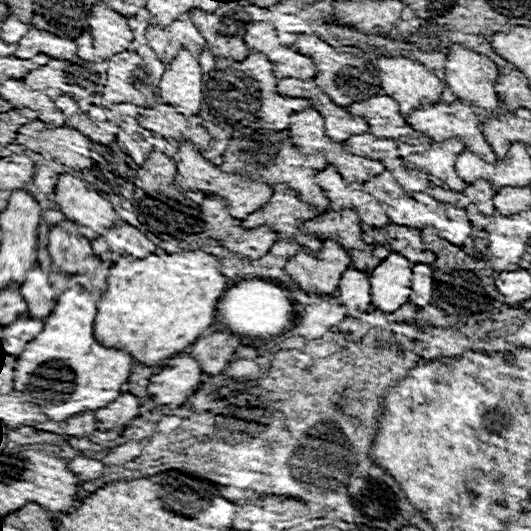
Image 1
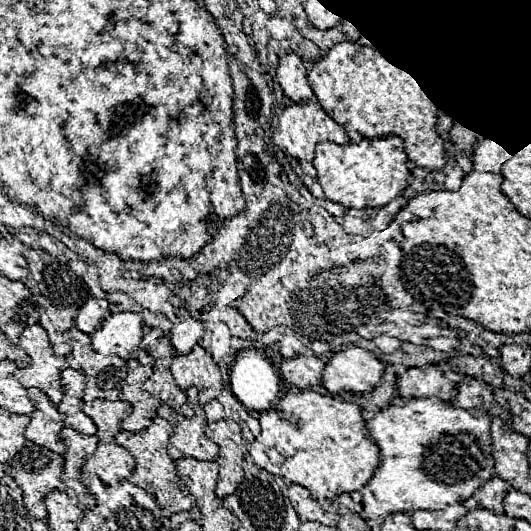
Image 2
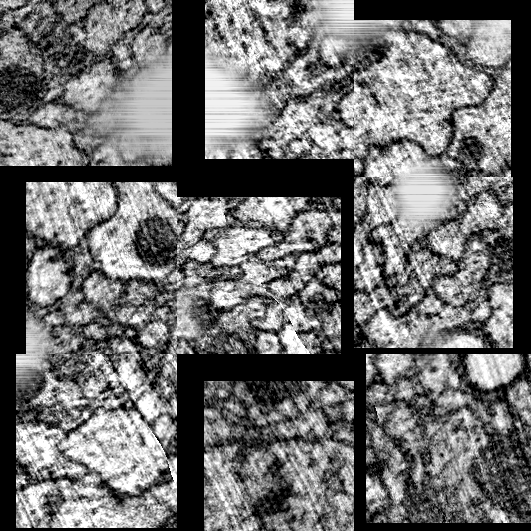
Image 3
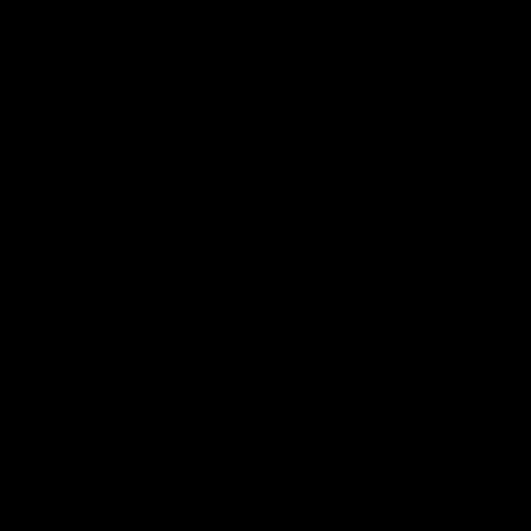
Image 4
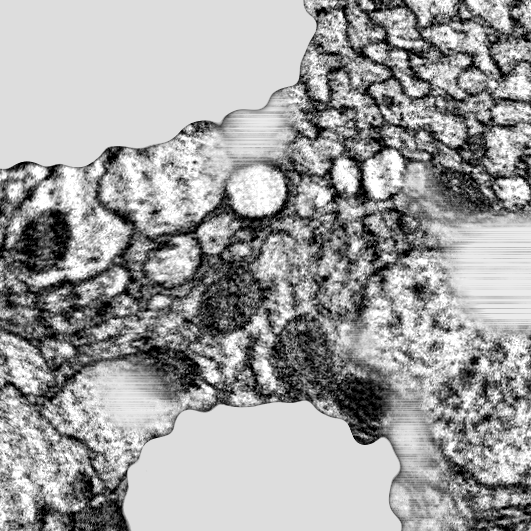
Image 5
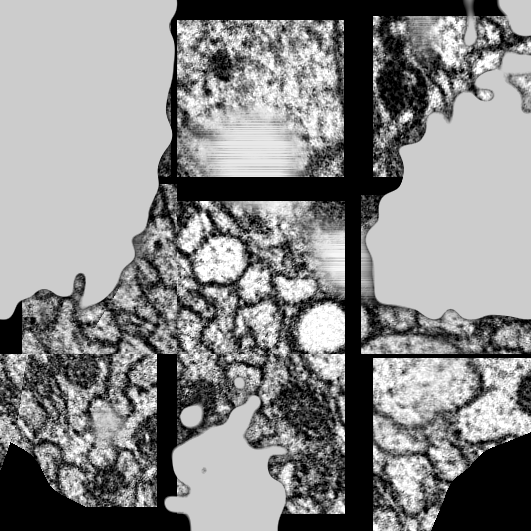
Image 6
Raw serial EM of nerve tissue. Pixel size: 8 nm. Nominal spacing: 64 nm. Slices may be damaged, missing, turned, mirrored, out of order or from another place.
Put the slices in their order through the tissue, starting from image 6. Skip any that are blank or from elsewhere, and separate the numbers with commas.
6, 1, 5, 3, 2

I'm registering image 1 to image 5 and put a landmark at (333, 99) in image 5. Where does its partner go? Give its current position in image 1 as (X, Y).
(329, 200)

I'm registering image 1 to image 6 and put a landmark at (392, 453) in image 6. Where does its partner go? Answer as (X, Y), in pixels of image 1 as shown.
(115, 223)

